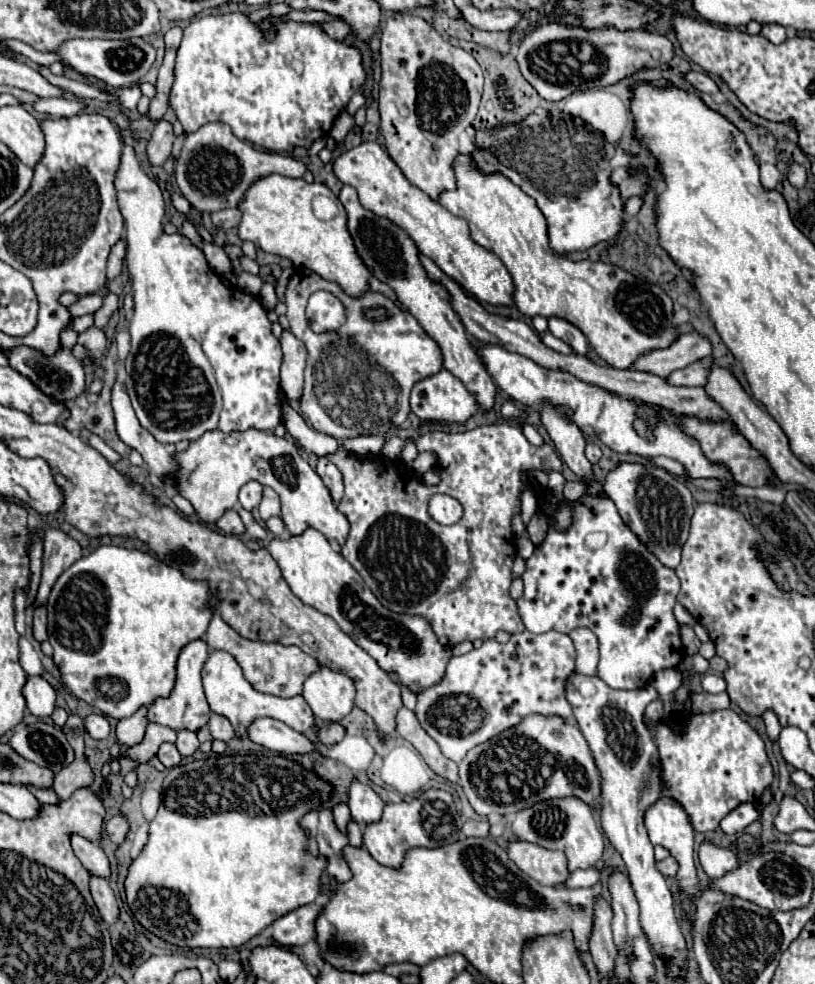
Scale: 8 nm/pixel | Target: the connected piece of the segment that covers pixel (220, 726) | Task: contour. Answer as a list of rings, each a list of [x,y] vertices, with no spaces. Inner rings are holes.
[[[211,714],[209,730],[211,730],[211,736],[213,736],[215,740],[223,740],[223,742],[227,742],[227,740],[231,740],[231,738],[235,736],[231,722],[229,722],[227,718],[219,716],[219,714]]]

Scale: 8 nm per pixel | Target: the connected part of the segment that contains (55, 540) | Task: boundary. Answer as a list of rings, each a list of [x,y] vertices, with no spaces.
[[[47,528],[45,530],[45,554],[43,554],[43,574],[41,574],[41,584],[37,592],[37,602],[35,606],[47,602],[49,592],[55,584],[55,580],[75,562],[83,556],[81,546],[77,540],[67,536],[63,530],[57,528]]]

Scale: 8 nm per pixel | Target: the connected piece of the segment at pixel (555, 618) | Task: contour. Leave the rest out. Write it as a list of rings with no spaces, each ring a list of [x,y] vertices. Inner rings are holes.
[[[581,496],[579,500],[571,502],[573,506],[573,524],[569,530],[565,532],[557,532],[553,528],[549,528],[547,532],[547,538],[535,548],[533,552],[533,558],[527,560],[527,566],[525,566],[525,572],[523,572],[523,584],[525,584],[525,592],[523,596],[517,600],[517,606],[519,606],[519,616],[525,624],[525,628],[533,634],[545,634],[547,630],[555,630],[555,632],[561,632],[569,634],[575,628],[583,628],[587,626],[589,630],[593,630],[593,634],[597,636],[599,640],[599,650],[601,650],[601,658],[599,658],[599,678],[611,686],[611,688],[621,688],[621,690],[637,690],[637,688],[643,688],[649,680],[653,680],[653,676],[659,672],[659,670],[667,670],[667,668],[675,668],[681,664],[685,652],[683,652],[683,644],[681,644],[681,632],[679,632],[679,624],[673,616],[673,606],[675,606],[675,596],[679,592],[679,578],[675,576],[673,570],[665,568],[653,554],[647,552],[645,544],[639,542],[639,538],[623,524],[615,504],[605,498],[605,496]],[[589,540],[603,540],[603,544],[599,548],[591,548],[589,546]]]

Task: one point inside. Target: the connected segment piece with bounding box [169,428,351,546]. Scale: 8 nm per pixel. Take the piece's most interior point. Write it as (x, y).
(212, 470)

